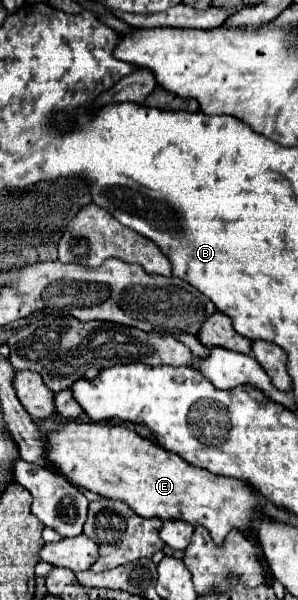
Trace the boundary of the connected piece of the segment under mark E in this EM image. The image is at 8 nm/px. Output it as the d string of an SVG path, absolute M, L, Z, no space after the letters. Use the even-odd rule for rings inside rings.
M65 422L59 432L47 434L45 442L47 442L49 462L53 466L57 466L59 472L65 474L65 478L71 484L83 486L105 498L121 500L121 502L129 504L129 508L135 510L141 518L159 518L163 522L183 520L183 522L189 522L191 526L203 526L203 528L207 528L207 532L211 534L211 538L217 546L223 546L223 542L231 530L237 530L241 534L249 532L255 514L261 512L261 508L263 508L249 482L217 476L203 468L193 468L181 456L163 450L153 440L141 438L139 434L127 430L125 426Z

